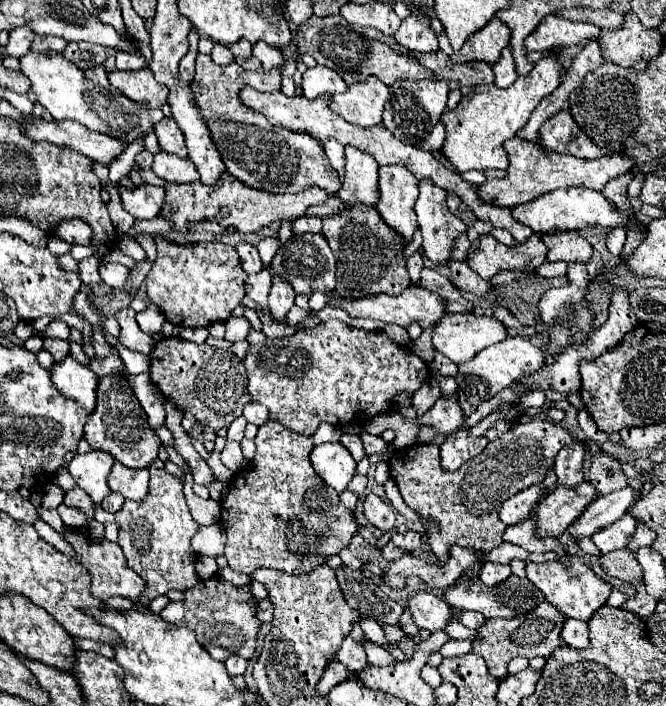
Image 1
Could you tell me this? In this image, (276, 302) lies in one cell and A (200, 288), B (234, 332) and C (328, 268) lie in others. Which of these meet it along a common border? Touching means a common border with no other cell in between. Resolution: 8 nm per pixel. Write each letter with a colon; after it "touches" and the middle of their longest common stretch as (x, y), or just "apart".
A: apart
B: apart
C: touches (286, 280)

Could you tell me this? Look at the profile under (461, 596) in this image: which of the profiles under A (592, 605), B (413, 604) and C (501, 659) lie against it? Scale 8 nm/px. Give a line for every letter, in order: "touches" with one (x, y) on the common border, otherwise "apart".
A: touches (536, 587)
B: touches (448, 604)
C: touches (518, 615)

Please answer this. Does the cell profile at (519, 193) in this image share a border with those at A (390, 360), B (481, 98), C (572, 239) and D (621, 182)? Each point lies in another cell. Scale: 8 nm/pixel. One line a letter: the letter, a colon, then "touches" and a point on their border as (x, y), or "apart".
A: apart
B: touches (506, 151)
C: apart
D: touches (616, 176)

